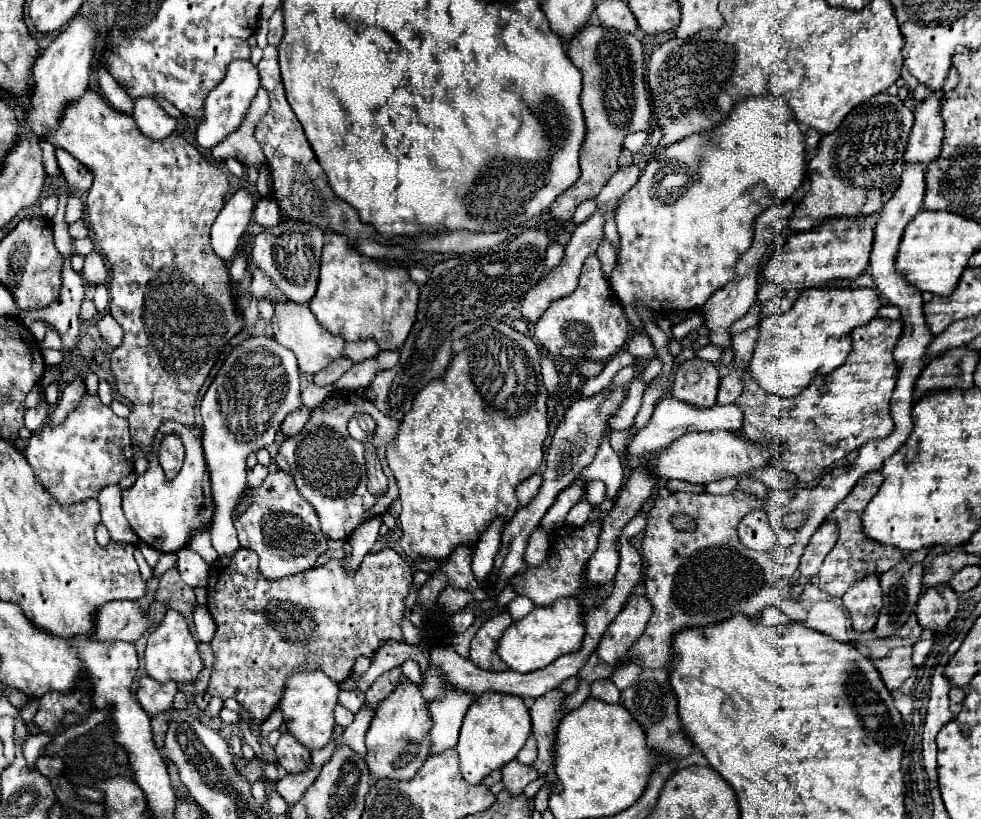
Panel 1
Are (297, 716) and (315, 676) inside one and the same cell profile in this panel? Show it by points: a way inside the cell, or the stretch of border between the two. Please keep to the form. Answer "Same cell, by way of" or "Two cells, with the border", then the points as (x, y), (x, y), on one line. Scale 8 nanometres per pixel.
Same cell, by way of (307, 696)

